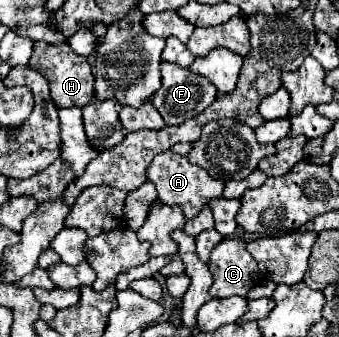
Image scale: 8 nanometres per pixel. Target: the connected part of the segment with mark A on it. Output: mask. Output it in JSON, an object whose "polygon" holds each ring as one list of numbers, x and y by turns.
{"polygon":[[171,149,165,153,159,153,151,167,147,169,147,177,149,181,155,183,159,199,165,201,167,205,179,205,185,213,187,219,193,219,199,215,199,211,215,197,221,197,223,193,223,181,213,179,211,175,207,175,199,165,193,165,187,161,187,157,183,155,175,155]]}

